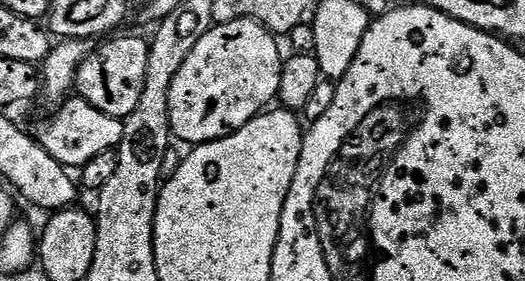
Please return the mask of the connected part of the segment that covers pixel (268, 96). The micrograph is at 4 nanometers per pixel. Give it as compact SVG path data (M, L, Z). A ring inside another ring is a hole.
M234 19L234 23L213 24L212 28L206 31L206 35L202 35L202 39L198 39L194 51L190 51L186 63L182 63L182 71L178 71L178 75L174 75L174 83L170 87L170 123L175 140L177 142L179 140L189 141L189 146L192 147L205 145L208 141L229 137L234 131L246 127L246 123L250 123L250 119L259 117L261 113L265 112L277 100L280 92L280 76L285 62L285 58L280 57L280 45L276 41L279 41L277 34L271 33L265 25L254 19Z

